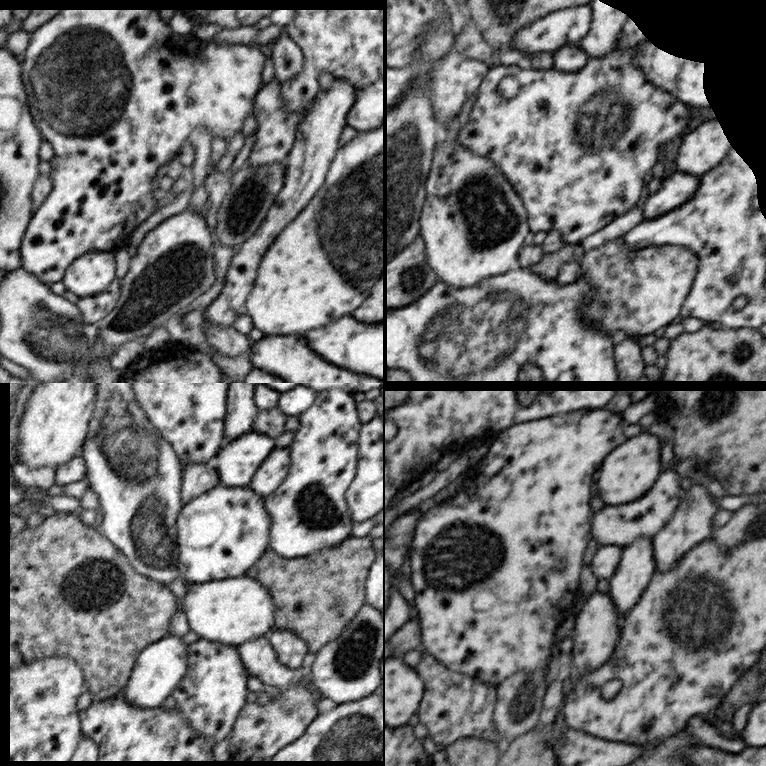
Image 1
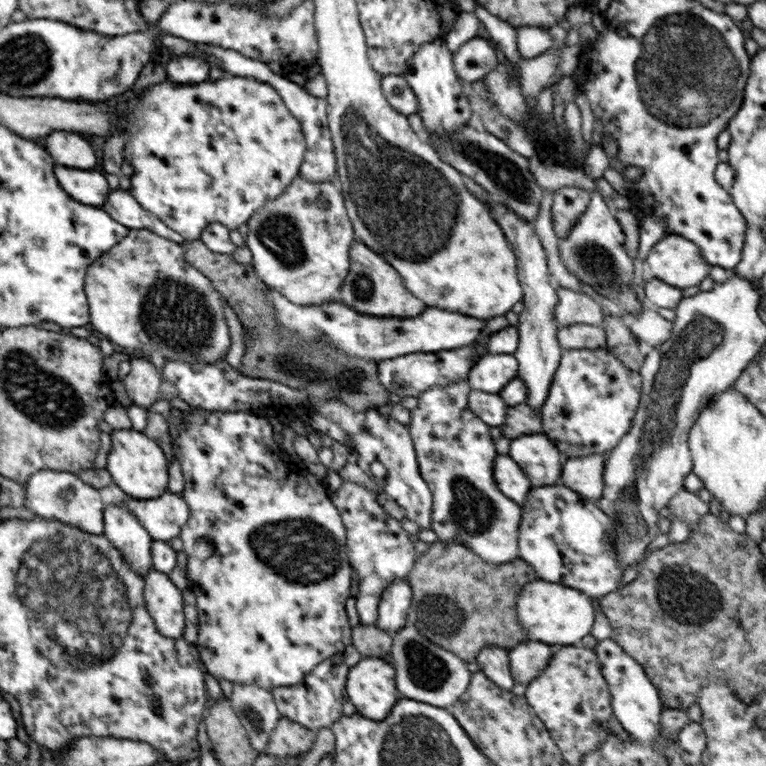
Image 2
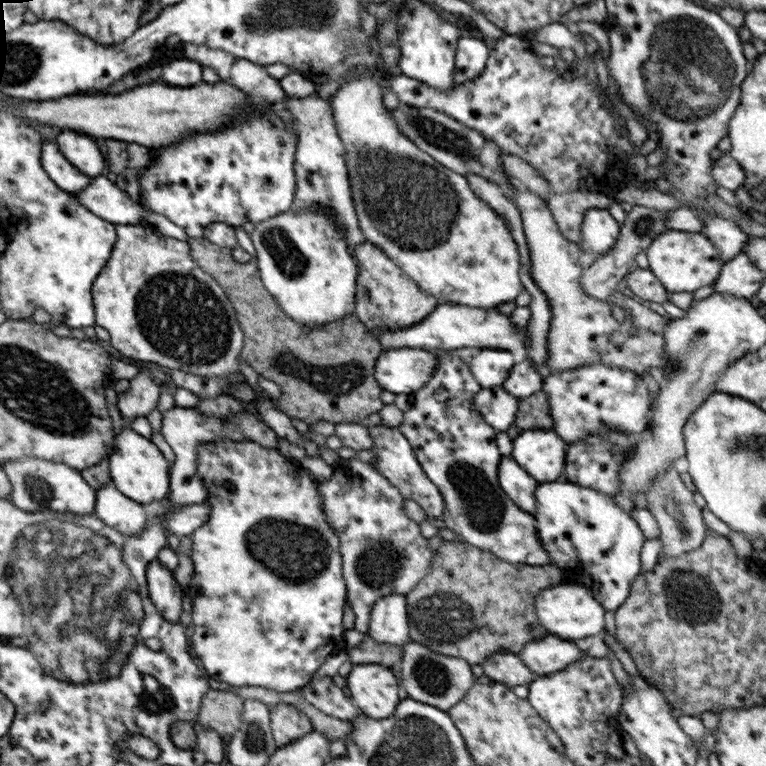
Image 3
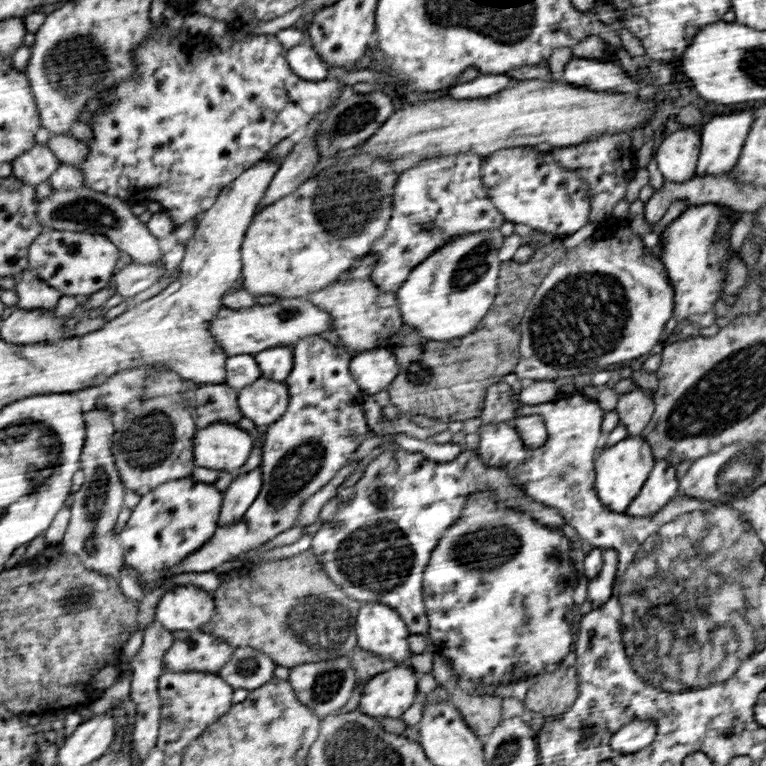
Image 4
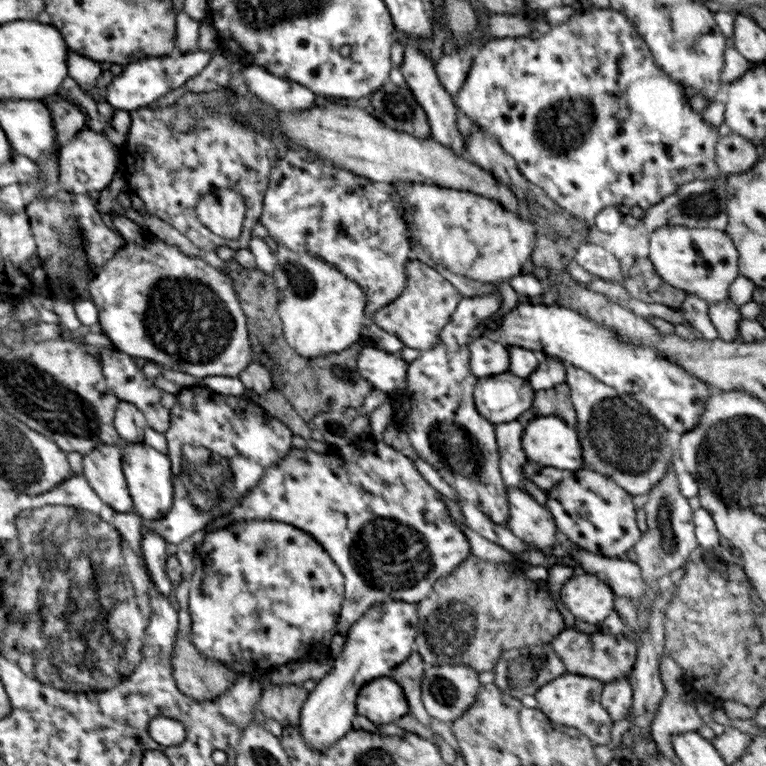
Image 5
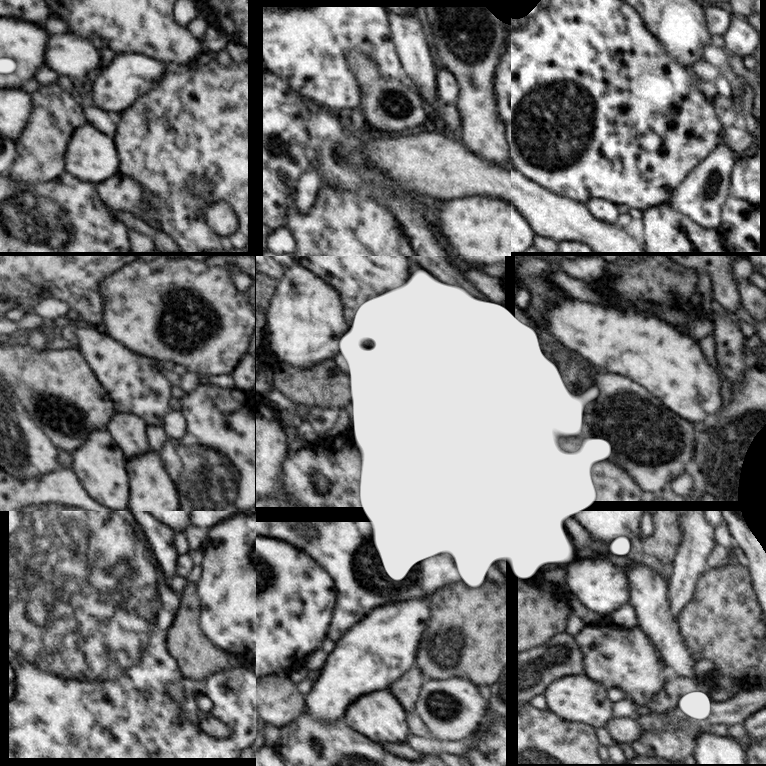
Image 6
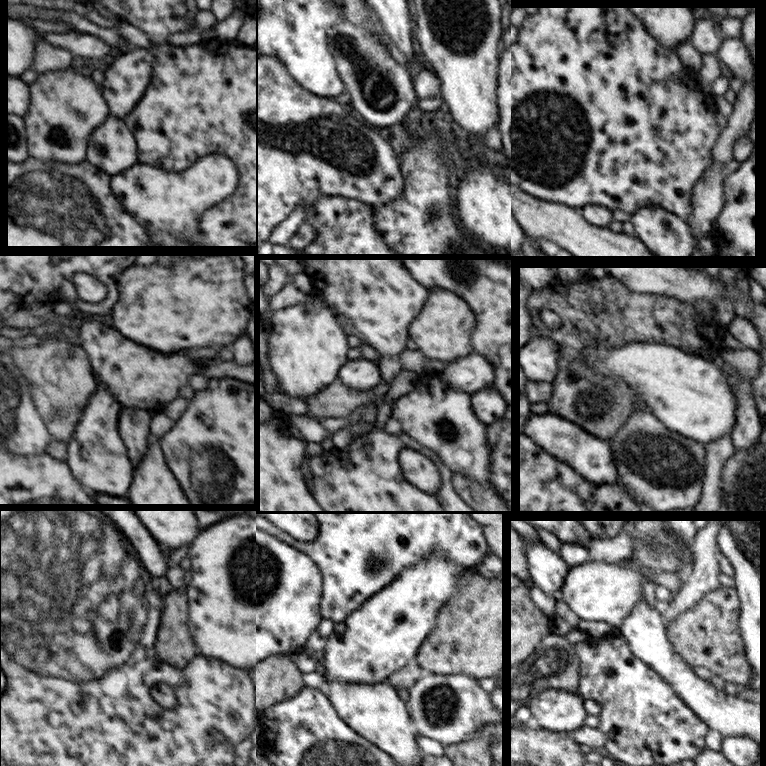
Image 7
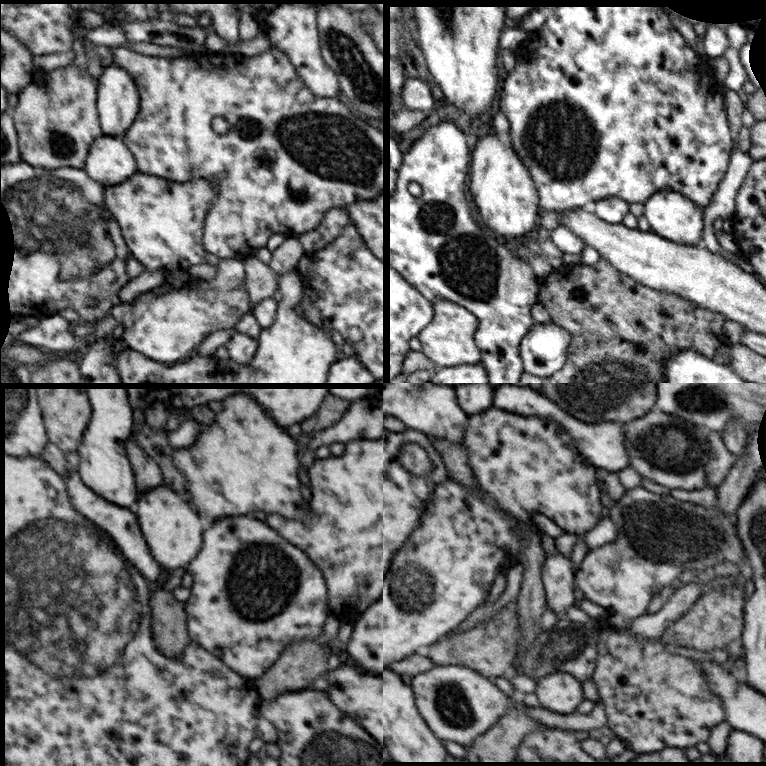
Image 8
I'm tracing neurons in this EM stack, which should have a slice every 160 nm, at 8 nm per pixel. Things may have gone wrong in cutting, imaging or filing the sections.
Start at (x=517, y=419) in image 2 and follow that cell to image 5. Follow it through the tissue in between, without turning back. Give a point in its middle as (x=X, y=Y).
(x=555, y=402)

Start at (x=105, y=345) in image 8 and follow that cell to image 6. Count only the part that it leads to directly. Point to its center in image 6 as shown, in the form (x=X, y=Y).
(x=100, y=463)

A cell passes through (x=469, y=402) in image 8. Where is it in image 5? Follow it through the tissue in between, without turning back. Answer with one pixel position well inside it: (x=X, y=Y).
(x=501, y=398)

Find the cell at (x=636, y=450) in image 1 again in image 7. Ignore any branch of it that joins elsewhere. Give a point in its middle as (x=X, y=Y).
(x=156, y=495)

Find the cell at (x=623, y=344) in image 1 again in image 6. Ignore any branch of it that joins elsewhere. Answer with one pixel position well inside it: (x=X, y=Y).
(x=130, y=432)

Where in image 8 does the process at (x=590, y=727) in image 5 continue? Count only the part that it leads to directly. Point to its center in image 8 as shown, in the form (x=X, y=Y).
(x=561, y=693)

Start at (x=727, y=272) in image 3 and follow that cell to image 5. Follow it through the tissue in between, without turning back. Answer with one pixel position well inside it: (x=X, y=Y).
(x=726, y=315)

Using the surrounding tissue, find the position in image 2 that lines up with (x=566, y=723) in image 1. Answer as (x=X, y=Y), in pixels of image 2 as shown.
(x=200, y=715)

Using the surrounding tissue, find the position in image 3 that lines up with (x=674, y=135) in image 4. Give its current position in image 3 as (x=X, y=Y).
(x=91, y=135)

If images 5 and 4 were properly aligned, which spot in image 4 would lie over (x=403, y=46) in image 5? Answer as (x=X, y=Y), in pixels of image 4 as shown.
(x=362, y=46)

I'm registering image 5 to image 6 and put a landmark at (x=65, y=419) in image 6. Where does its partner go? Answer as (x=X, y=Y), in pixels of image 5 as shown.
(x=66, y=418)

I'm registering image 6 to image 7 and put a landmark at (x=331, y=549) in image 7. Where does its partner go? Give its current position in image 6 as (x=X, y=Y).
(x=335, y=556)

